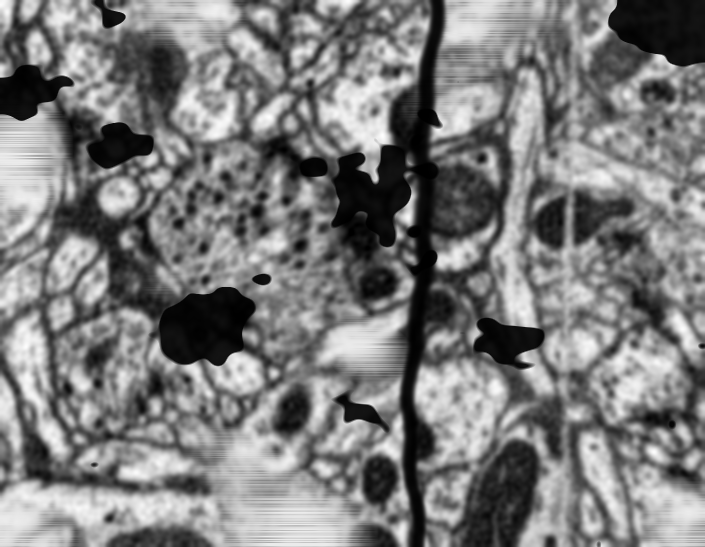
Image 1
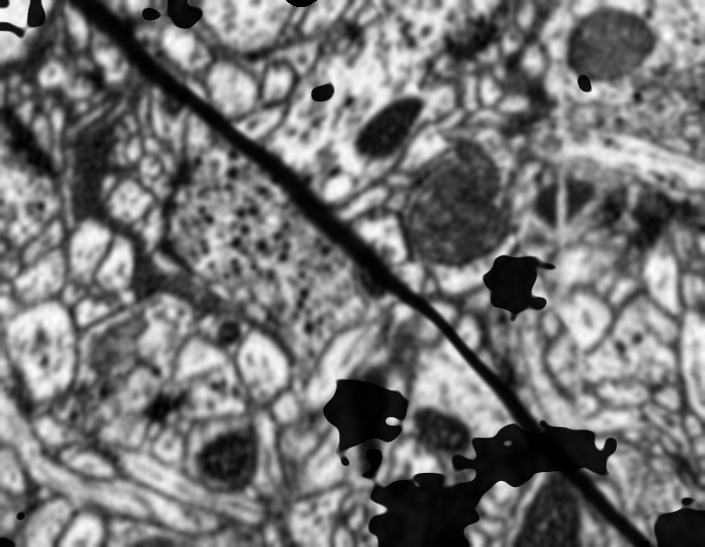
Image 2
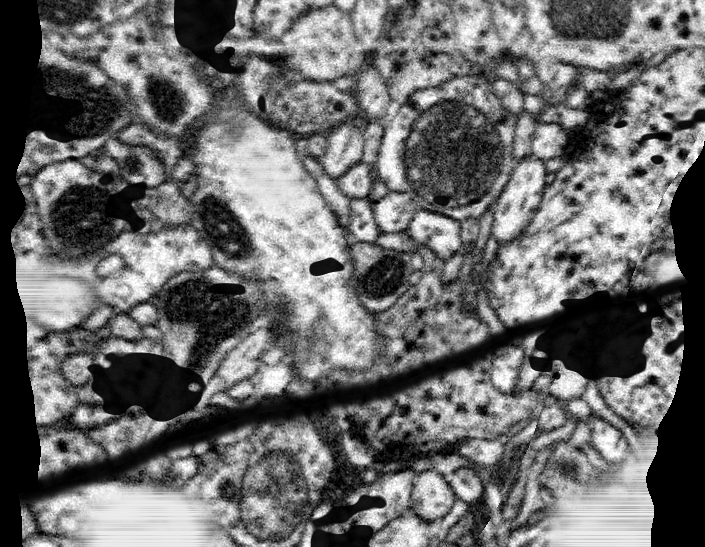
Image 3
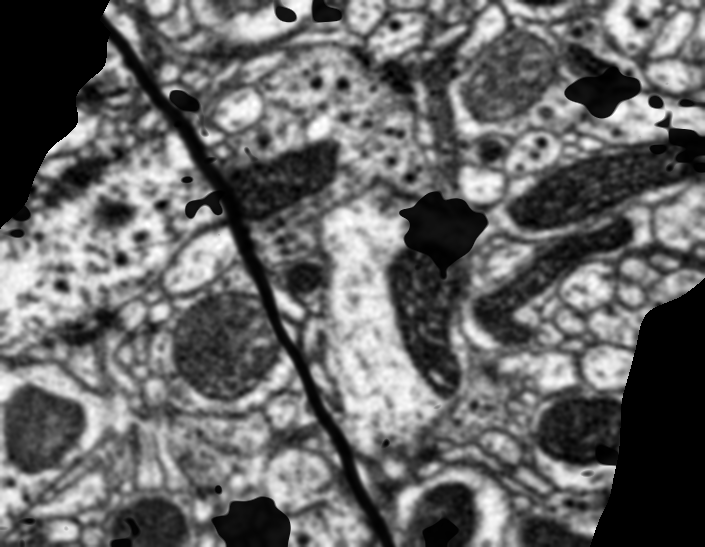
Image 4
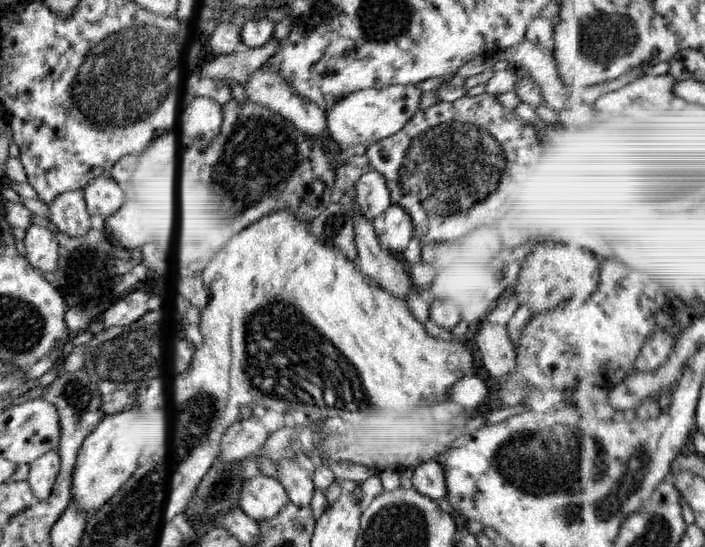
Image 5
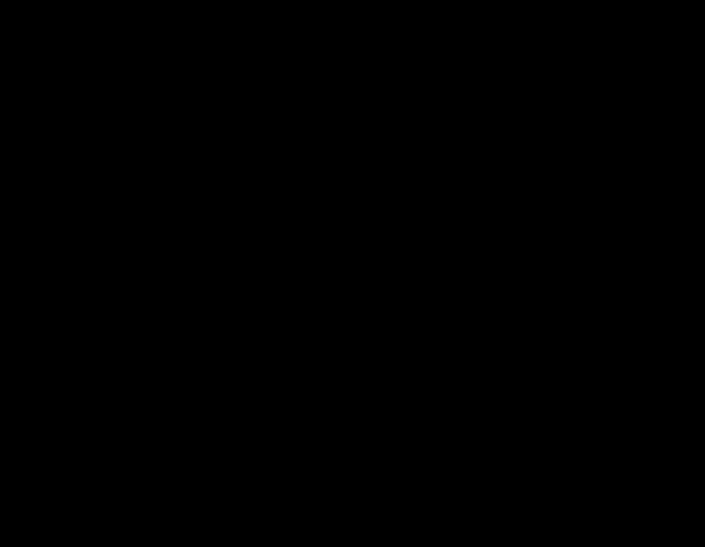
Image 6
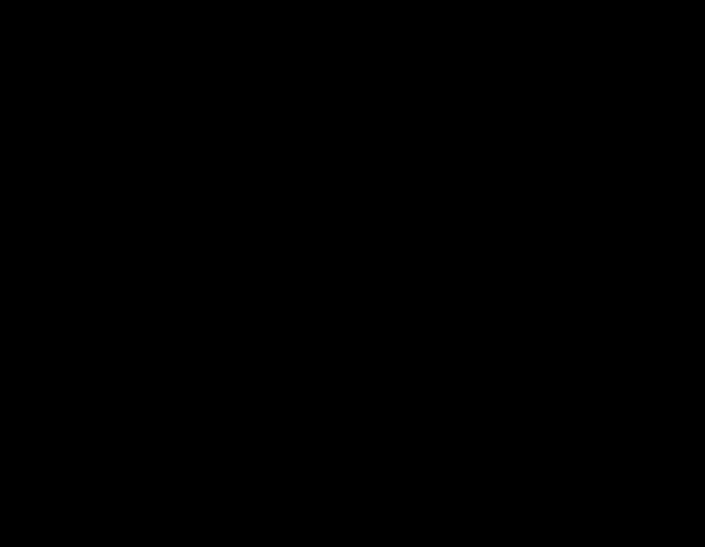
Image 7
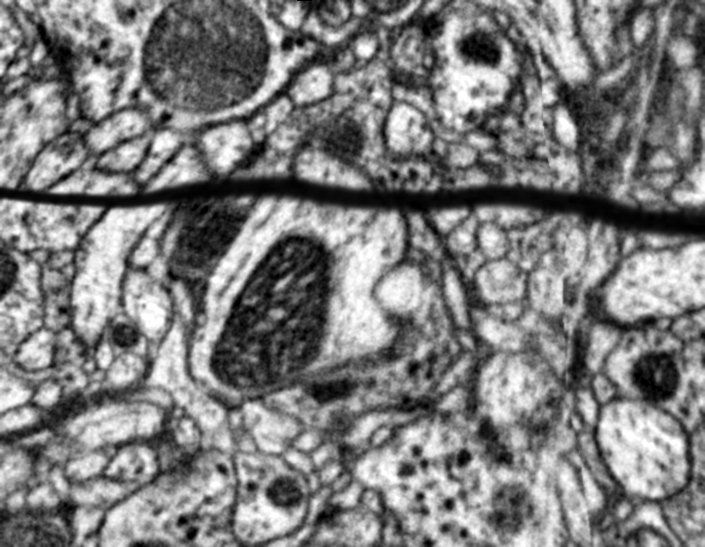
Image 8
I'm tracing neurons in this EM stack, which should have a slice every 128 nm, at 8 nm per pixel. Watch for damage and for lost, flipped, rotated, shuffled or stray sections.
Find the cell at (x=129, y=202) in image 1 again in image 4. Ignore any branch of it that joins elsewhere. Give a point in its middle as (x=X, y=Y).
(x=365, y=11)

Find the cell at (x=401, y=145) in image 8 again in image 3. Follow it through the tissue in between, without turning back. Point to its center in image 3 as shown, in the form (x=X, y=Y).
(x=522, y=193)

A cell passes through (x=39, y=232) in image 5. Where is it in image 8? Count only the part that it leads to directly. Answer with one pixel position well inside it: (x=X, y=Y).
(x=63, y=156)

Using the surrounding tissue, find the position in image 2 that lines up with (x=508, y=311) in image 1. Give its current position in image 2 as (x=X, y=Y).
(x=511, y=336)

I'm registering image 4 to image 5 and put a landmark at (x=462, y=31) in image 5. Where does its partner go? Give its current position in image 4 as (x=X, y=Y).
(x=88, y=286)

